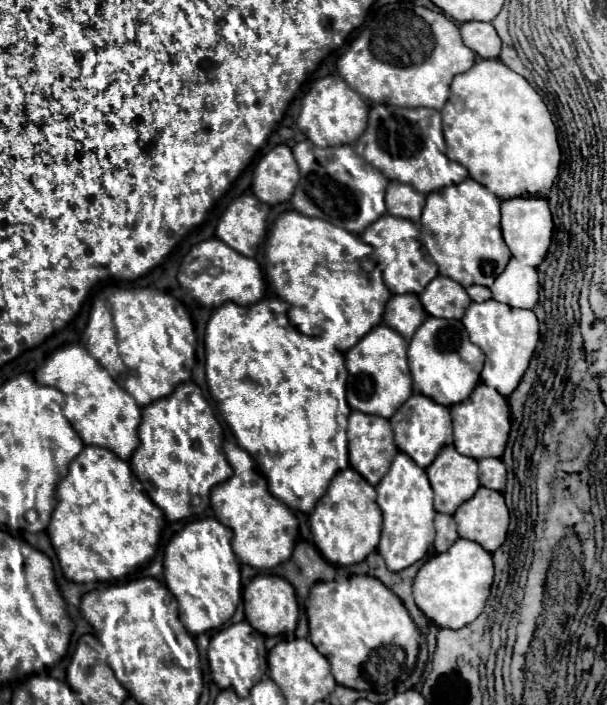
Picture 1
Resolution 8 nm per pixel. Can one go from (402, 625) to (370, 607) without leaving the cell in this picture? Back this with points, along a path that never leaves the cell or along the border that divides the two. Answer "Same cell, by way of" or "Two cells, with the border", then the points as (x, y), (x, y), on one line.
Same cell, by way of (387, 616)

